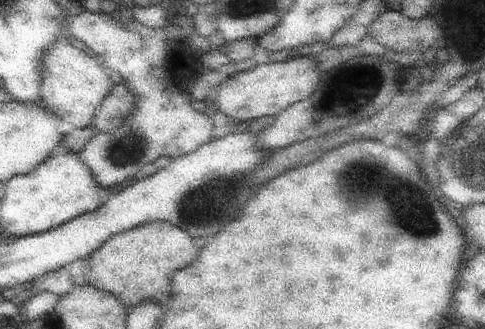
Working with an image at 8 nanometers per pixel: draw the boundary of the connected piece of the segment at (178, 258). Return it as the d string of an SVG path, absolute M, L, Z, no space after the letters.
M152 221L109 238L90 256L90 272L87 280L90 285L101 291L112 293L124 306L127 312L144 301L155 301L164 312L169 307L168 301L174 296L172 279L176 271L190 266L199 255L195 240L179 226L166 221Z

